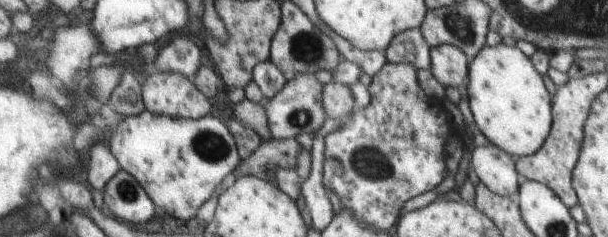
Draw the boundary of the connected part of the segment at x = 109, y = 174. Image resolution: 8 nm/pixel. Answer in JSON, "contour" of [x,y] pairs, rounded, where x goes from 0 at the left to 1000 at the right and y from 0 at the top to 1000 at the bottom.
{"contour":[[[178,591],[156,599],[148,629],[145,671],[146,789],[168,810],[171,781],[197,717],[196,684],[183,646]]]}

